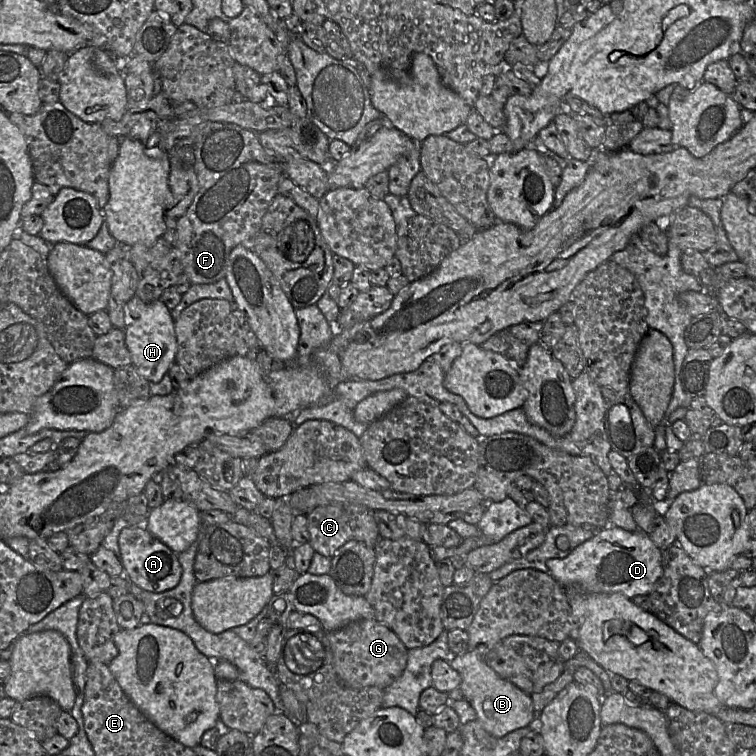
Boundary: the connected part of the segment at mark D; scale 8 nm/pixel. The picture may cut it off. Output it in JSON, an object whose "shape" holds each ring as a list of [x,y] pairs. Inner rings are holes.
{"shape":[[[608,525],[594,533],[562,559],[549,559],[545,562],[550,575],[566,590],[577,589],[585,593],[621,593],[629,599],[638,595],[649,595],[662,576],[662,550],[649,538],[648,534],[636,530],[627,531]]]}

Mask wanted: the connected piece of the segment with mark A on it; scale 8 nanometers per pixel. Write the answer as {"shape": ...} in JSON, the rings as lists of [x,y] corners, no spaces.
{"shape":[[[130,526],[122,529],[118,537],[118,544],[119,559],[130,583],[153,593],[165,592],[178,585],[182,567],[177,554],[153,536],[145,526]]]}

